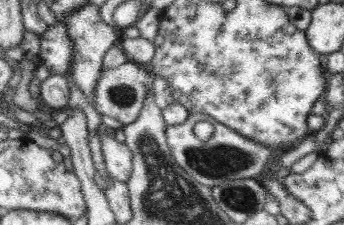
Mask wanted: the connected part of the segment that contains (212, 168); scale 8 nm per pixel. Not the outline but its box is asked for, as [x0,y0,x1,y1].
[165,113,280,187]

